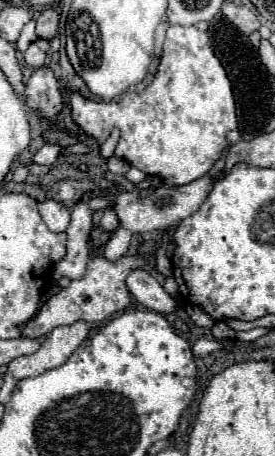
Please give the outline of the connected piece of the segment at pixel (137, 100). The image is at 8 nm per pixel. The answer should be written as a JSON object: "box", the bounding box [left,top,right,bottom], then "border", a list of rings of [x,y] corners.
{"box":[67,25,237,185],"border":[[[171,25],[167,29],[167,39],[161,53],[161,63],[155,73],[151,85],[147,85],[141,93],[129,91],[119,97],[119,101],[91,101],[85,99],[77,89],[67,89],[71,119],[83,129],[85,135],[93,137],[99,143],[111,135],[113,127],[121,129],[121,139],[115,147],[115,157],[129,161],[131,167],[141,169],[149,175],[159,175],[167,185],[187,185],[199,177],[203,177],[213,161],[221,155],[221,151],[229,145],[225,133],[237,127],[235,117],[235,99],[231,93],[231,83],[227,73],[215,53],[211,51],[211,43],[207,33],[201,33],[197,27]]]}

